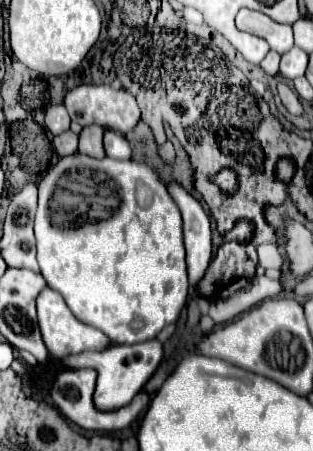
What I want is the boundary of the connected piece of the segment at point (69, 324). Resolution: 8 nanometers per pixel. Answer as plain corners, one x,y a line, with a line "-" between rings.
46,287
38,299
36,299
36,305
38,305
38,325
40,325
40,331
42,331
42,339
48,347
48,353
50,357
54,359
60,359
60,357
66,357
66,355
74,355
74,353
82,353
82,351
100,351
100,349
106,349
110,339
94,329
94,327
88,327
84,323
80,323
72,311
68,309
66,301
62,299
62,295
50,287

